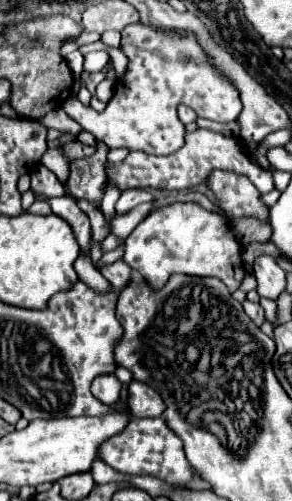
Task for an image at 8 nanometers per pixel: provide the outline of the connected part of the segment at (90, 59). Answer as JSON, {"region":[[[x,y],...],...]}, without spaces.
{"region":[[[93,51],[93,53],[87,53],[85,55],[85,71],[101,71],[109,61],[109,55],[105,51]]]}

